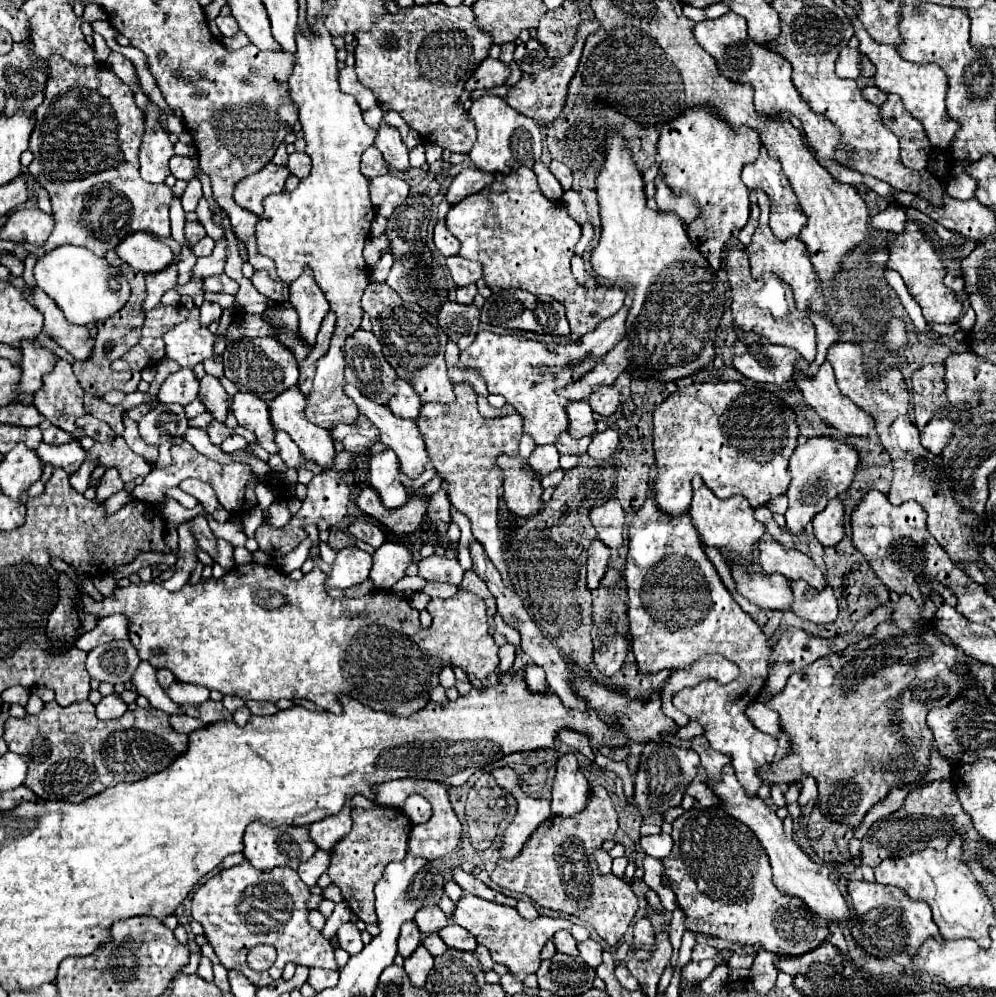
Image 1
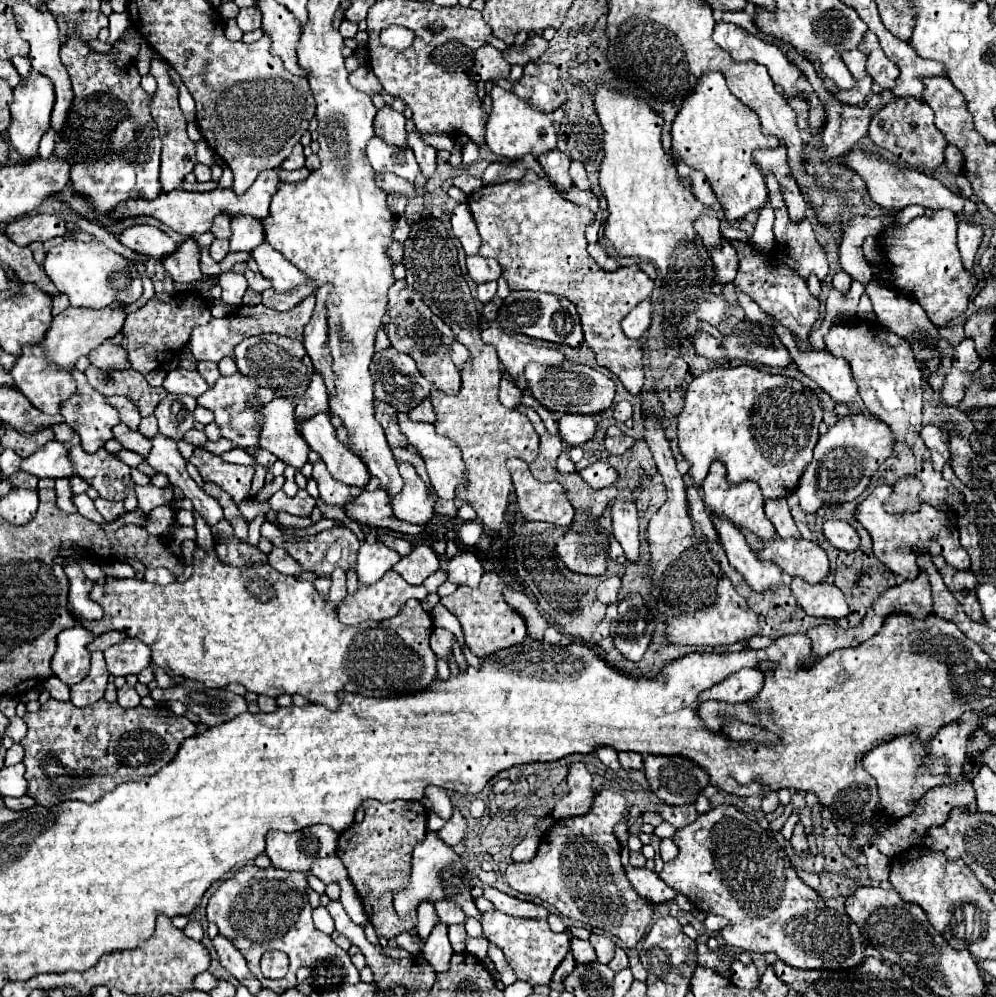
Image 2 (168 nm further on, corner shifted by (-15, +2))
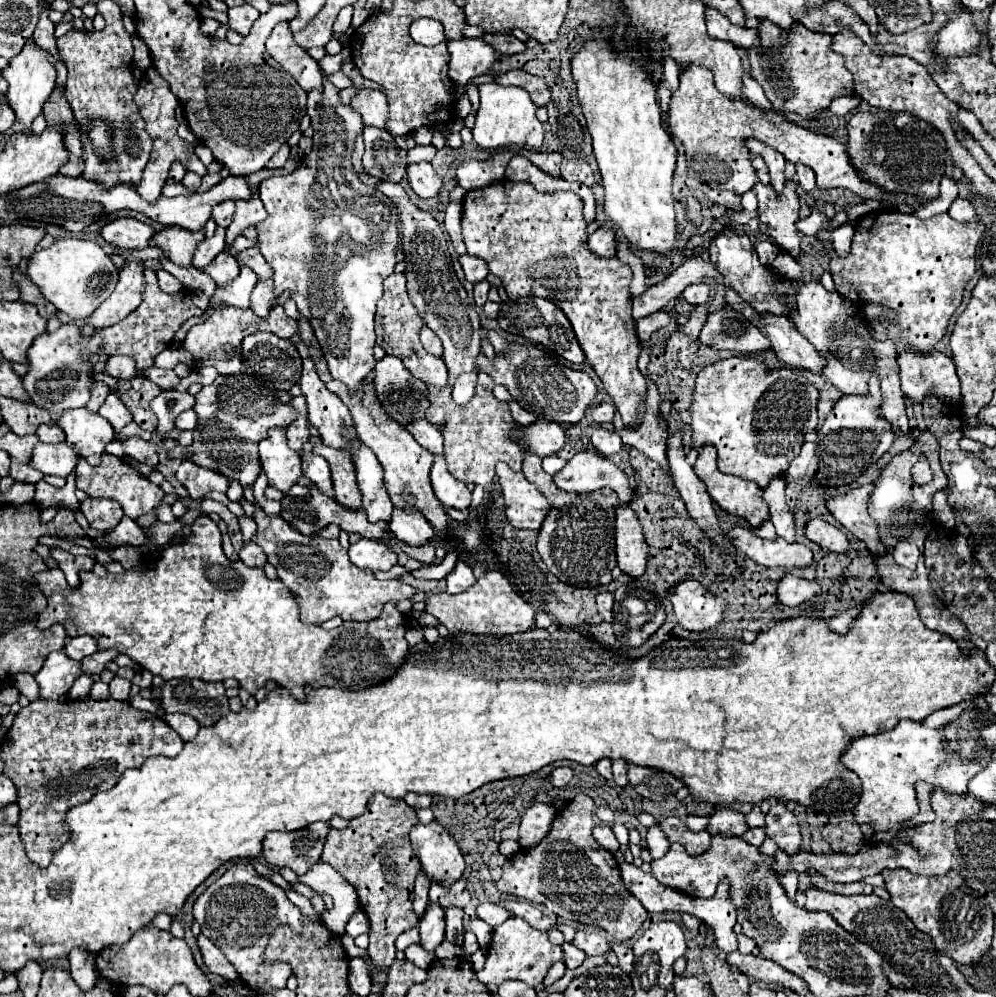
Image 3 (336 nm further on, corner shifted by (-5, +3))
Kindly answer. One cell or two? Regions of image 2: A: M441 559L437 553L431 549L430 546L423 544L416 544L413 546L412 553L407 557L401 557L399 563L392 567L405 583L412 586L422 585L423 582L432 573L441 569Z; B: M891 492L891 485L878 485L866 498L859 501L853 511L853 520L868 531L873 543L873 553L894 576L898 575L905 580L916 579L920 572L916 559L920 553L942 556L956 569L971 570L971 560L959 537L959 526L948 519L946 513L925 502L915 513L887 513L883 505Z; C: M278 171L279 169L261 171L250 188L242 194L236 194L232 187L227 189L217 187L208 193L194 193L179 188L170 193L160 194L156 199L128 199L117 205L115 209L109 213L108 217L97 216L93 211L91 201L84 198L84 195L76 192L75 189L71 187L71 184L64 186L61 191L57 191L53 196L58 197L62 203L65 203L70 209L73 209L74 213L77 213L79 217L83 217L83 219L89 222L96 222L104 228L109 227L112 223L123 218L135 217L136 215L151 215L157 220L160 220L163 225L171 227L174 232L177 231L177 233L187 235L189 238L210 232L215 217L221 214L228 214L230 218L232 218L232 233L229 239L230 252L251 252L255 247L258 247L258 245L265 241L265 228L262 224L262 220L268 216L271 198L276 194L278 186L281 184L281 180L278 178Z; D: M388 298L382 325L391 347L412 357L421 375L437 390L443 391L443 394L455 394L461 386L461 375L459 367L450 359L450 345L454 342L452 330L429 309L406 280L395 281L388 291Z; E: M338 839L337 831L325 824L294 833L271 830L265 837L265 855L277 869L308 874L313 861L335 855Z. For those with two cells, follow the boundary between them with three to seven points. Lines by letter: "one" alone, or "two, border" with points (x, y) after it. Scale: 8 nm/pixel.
A: one
B: one
C: two, border (232, 218), (242, 213), (255, 216), (261, 220)
D: one
E: one

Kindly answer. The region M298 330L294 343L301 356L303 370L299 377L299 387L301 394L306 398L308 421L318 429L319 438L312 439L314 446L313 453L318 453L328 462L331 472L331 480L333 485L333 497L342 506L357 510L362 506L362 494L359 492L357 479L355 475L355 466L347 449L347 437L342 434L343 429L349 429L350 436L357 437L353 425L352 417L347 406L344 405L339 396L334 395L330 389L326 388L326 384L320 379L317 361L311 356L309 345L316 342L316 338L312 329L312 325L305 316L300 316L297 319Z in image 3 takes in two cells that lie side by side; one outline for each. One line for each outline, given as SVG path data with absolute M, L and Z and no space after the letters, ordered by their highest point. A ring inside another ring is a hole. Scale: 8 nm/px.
M300 316L297 319L298 330L294 343L301 356L303 370L301 377L299 377L299 387L301 394L306 398L308 421L310 424L318 429L319 439L329 448L347 449L347 437L342 434L343 429L349 429L350 436L357 437L356 431L353 425L352 417L347 406L344 405L342 399L339 396L334 395L330 389L326 388L326 384L320 379L317 361L311 356L309 345L313 345L316 342L316 338L312 329L312 325L305 316Z
M319 438L312 440L313 453L318 453L329 464L334 499L346 508L357 510L362 506L362 494L359 492L355 466L349 450L326 447Z

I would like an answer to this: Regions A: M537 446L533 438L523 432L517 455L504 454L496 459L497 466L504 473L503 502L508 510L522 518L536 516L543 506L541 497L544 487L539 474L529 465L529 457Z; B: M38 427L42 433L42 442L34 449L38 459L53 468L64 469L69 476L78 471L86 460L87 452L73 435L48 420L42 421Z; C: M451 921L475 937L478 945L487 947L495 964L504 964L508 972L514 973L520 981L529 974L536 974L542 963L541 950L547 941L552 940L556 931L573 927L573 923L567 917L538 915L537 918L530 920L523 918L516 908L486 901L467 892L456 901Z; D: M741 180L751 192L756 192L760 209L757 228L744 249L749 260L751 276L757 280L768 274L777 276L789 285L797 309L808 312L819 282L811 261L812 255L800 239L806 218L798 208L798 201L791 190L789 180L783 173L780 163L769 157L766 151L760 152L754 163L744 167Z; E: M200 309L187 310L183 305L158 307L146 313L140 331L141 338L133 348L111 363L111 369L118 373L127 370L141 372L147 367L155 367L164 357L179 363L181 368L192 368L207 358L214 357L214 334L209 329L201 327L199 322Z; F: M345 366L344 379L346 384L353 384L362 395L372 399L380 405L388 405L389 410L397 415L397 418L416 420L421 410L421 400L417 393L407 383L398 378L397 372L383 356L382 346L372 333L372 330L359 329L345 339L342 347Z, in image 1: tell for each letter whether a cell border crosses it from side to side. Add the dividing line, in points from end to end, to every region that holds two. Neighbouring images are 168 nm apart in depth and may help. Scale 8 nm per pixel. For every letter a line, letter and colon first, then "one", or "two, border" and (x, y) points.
A: one
B: two, border (73, 440), (62, 444), (42, 442)
C: one
D: two, border (755, 191), (762, 190), (769, 199), (768, 225), (772, 232), (781, 240), (799, 238)
E: two, border (188, 311), (181, 322), (174, 324), (162, 335), (165, 356)
F: two, border (397, 377), (393, 382), (394, 389), (388, 398), (388, 404)

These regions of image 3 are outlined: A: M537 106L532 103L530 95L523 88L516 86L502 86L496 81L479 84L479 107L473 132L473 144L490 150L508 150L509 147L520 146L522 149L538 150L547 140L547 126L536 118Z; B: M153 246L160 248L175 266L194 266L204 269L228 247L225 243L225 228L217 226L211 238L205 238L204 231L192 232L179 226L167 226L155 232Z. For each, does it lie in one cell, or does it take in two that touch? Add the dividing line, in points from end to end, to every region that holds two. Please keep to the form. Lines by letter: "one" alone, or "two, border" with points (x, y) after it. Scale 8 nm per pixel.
A: one
B: two, border (205, 238), (193, 251), (192, 265)

